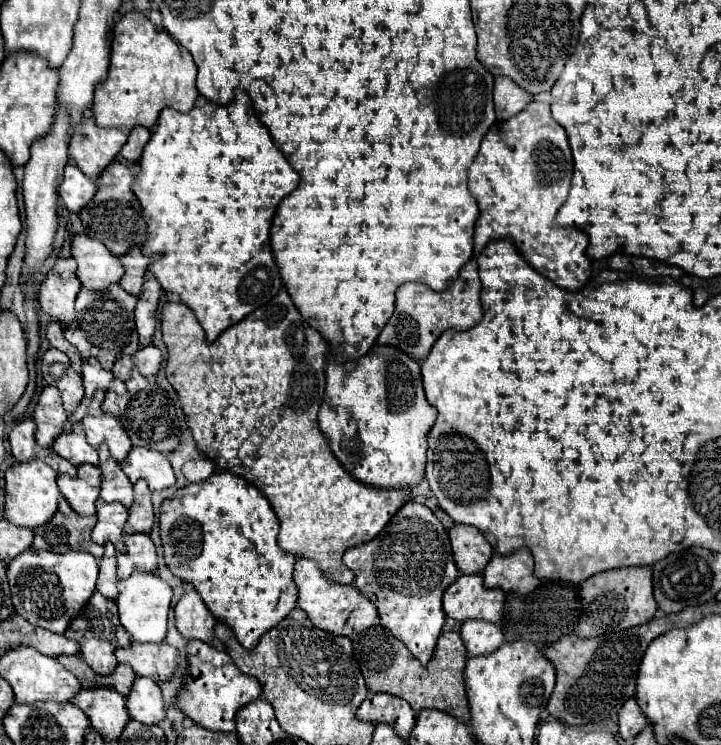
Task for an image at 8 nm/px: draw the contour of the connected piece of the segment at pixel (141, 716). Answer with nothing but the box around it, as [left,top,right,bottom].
[126,677,166,725]

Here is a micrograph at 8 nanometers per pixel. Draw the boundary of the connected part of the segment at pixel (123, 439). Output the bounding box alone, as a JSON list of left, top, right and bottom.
[82,413,132,463]

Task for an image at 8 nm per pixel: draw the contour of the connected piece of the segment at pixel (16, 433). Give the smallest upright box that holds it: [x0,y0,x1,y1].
[10,419,38,463]

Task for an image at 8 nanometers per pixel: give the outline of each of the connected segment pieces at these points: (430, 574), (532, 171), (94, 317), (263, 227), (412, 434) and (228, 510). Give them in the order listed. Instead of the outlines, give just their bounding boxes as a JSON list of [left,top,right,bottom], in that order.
[[344,501,460,665],[468,101,590,291],[66,285,138,369],[132,93,300,341],[318,343,436,489],[160,471,298,649]]

